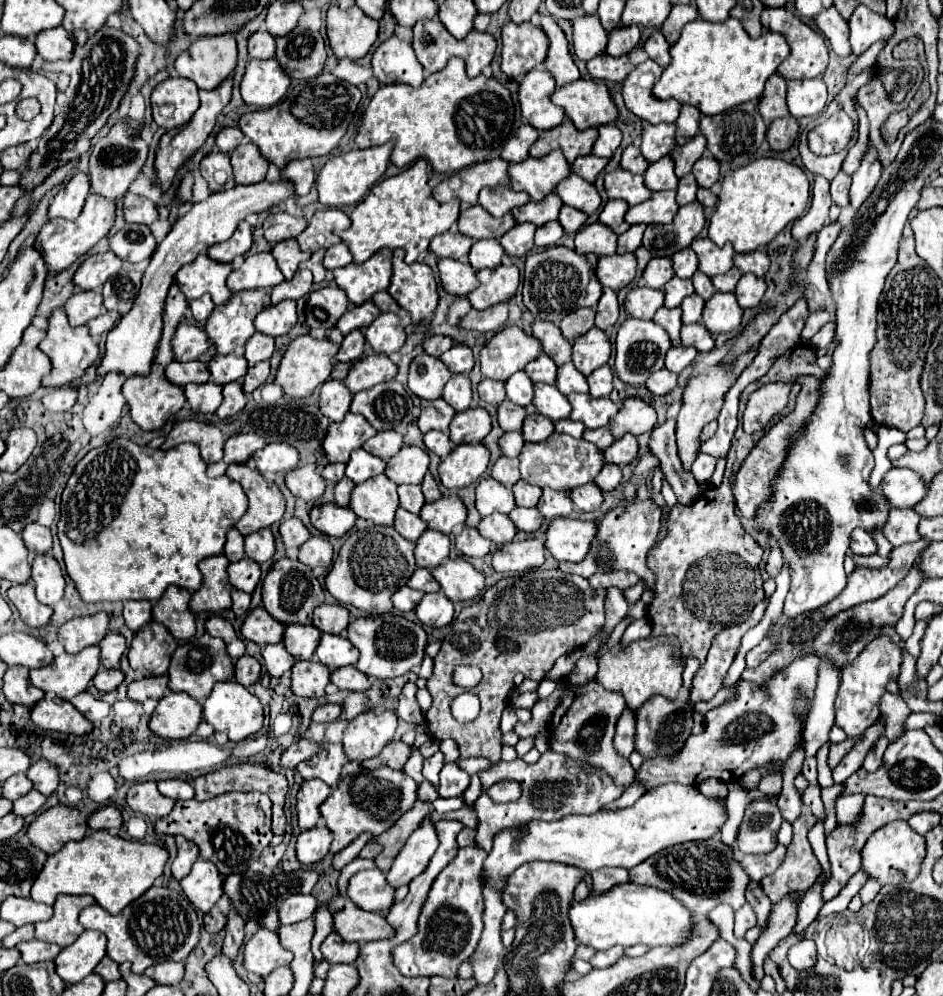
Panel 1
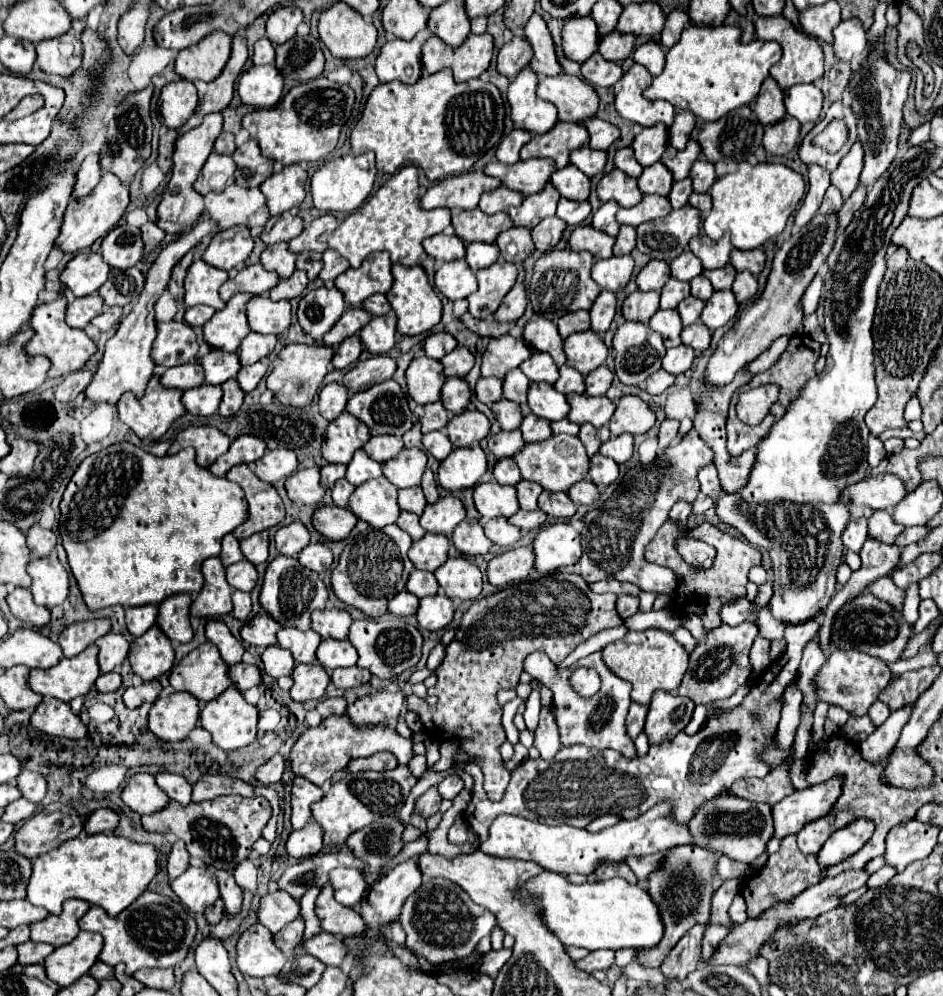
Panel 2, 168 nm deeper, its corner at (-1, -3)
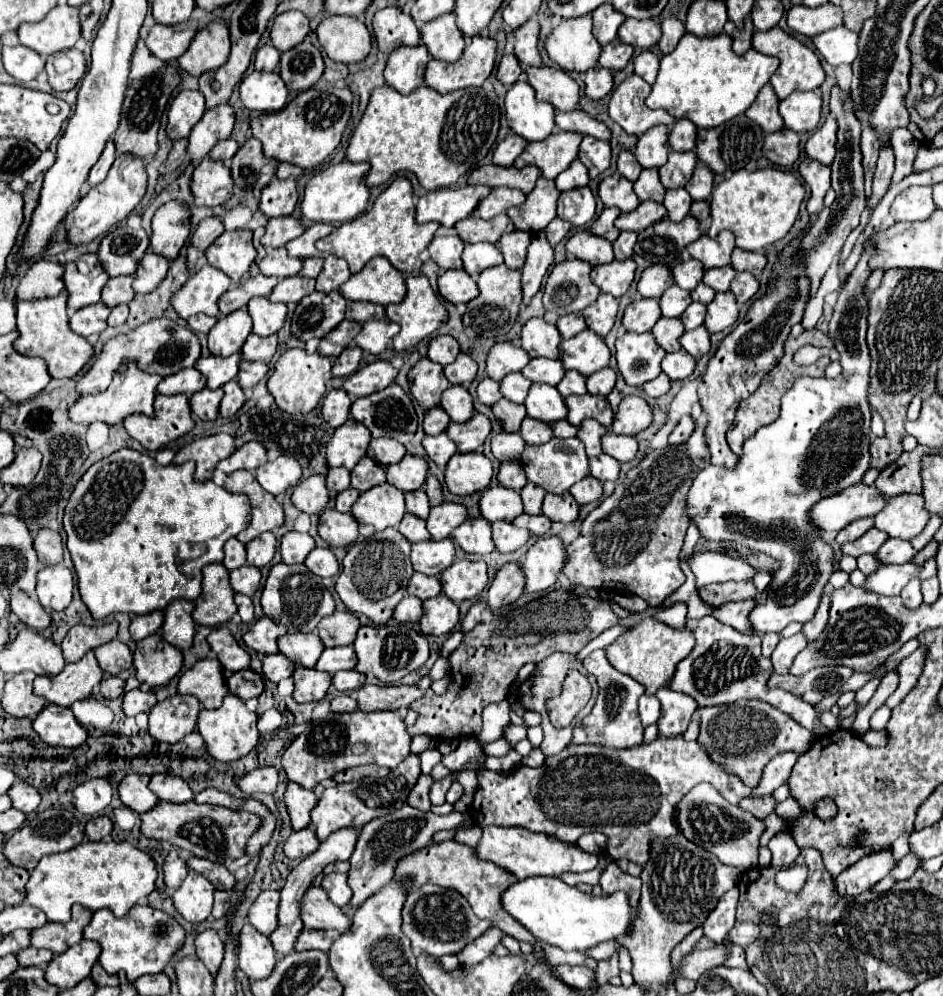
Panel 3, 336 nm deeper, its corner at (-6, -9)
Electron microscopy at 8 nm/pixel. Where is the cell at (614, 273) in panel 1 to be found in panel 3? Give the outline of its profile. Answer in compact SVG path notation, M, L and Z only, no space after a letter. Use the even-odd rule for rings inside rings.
M611 261L607 265L597 265L591 271L591 281L603 291L613 297L623 297L635 279L635 261Z

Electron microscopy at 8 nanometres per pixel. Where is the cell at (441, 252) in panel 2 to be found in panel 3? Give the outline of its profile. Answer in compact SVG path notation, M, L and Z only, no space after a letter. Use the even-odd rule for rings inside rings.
M447 235L447 237L435 237L427 251L431 259L445 271L445 269L463 269L461 253L463 253L465 243L457 235Z

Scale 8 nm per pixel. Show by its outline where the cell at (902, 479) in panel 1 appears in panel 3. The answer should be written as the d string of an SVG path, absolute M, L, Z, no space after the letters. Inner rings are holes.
M857 483L843 493L819 501L819 505L811 509L811 519L815 521L819 531L841 531L855 519L875 517L885 509L885 505L887 499L875 485L867 487L865 483Z

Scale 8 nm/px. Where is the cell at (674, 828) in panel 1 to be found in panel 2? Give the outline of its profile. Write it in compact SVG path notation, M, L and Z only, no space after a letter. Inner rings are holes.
M662 801L648 809L644 815L632 821L620 821L614 827L608 827L600 833L590 833L586 829L576 829L568 825L542 825L538 821L528 821L516 815L500 815L494 819L486 843L480 845L480 851L494 857L510 857L534 861L546 871L570 875L582 873L590 875L596 869L596 863L602 859L604 863L622 863L630 855L650 855L662 853L674 845L692 843L692 835L684 823L676 823L670 813L670 801Z

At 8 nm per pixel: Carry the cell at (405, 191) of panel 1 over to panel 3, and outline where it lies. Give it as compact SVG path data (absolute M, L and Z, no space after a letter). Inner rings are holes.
M405 175L393 179L393 183L375 199L373 207L367 209L353 221L343 223L325 239L317 241L317 249L325 253L333 253L343 257L349 263L351 273L359 273L365 263L377 255L383 255L391 261L391 265L403 273L417 273L421 267L421 251L427 249L439 223L417 223L415 221L415 203L413 203L413 187Z

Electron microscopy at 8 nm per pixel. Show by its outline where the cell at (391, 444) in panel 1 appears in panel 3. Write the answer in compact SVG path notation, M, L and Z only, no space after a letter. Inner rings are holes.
M373 439L369 443L367 455L377 461L379 465L393 465L399 463L405 457L405 447L399 441L383 441L383 439Z

